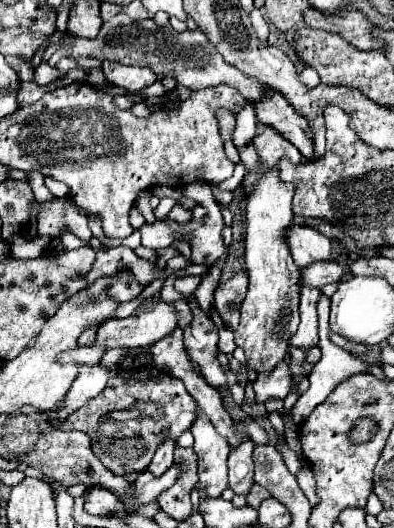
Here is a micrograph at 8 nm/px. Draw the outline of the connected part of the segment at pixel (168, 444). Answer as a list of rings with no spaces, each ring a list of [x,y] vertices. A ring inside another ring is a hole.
[[[166,438],[166,440],[160,444],[160,448],[156,450],[156,454],[154,454],[154,458],[152,458],[152,464],[148,466],[150,474],[162,476],[162,474],[174,464],[174,446],[176,446],[176,442],[170,440],[170,438]]]

